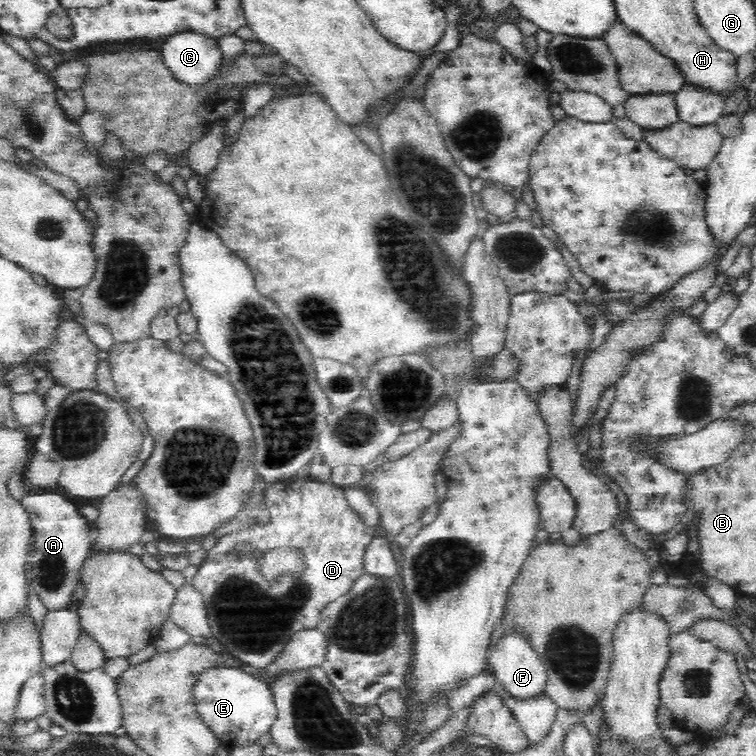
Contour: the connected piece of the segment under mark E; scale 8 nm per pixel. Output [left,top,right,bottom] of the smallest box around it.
[194,667,278,751]

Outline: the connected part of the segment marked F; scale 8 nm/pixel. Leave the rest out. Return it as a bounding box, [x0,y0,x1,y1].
[488,634,548,700]

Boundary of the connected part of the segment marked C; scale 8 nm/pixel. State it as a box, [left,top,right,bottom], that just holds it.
[159,33,222,86]

